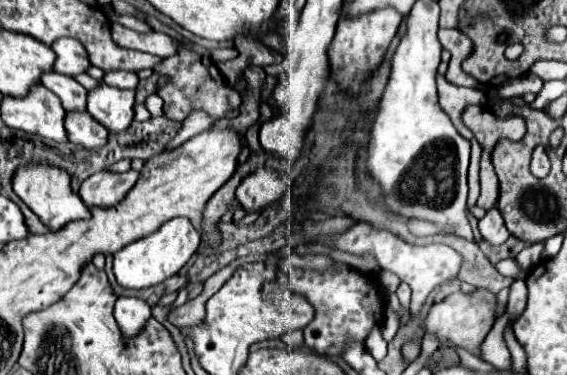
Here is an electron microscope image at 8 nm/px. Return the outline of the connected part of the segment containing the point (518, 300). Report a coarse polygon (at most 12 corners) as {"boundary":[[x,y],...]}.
{"boundary":[[524,280],[510,286],[506,312],[514,317],[525,310],[528,290]]}

